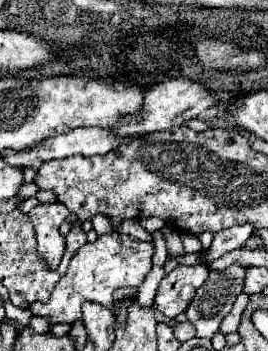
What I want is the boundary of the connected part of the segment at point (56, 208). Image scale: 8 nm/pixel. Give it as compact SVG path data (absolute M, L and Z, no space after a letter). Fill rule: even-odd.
M42 203L28 217L36 233L36 251L48 269L56 269L66 253L66 237L60 235L60 223L70 215L62 203Z

